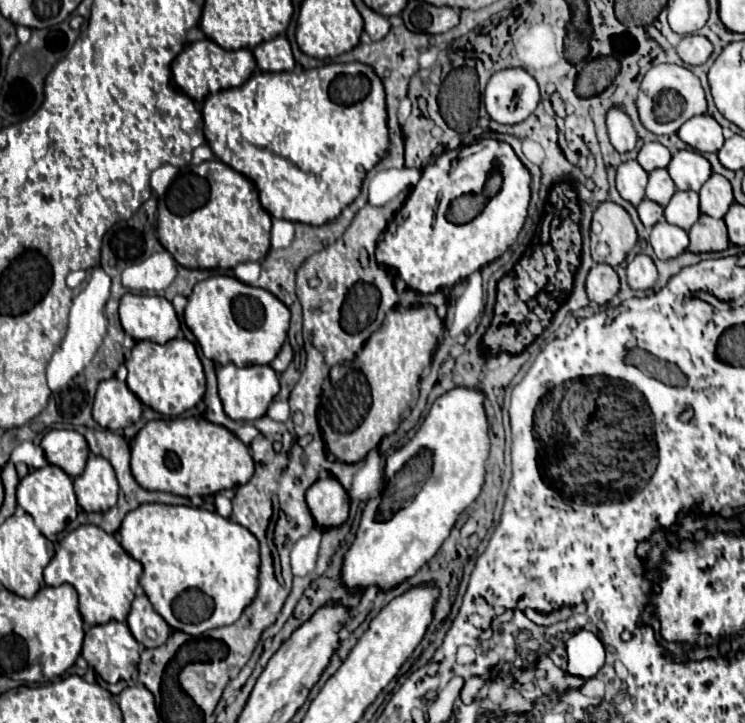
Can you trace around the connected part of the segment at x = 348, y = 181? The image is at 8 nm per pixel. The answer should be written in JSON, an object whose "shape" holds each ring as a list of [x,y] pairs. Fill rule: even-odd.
{"shape":[[[330,63],[330,65],[324,65],[324,67],[316,67],[316,69],[308,69],[308,71],[302,71],[302,73],[294,73],[294,71],[282,71],[282,73],[254,73],[242,87],[234,87],[234,89],[226,89],[218,95],[208,95],[206,101],[204,101],[204,111],[202,111],[202,117],[204,117],[204,135],[206,135],[206,141],[210,145],[210,149],[214,151],[214,155],[230,165],[234,171],[242,173],[244,177],[248,177],[258,193],[260,193],[260,203],[262,207],[272,215],[272,217],[278,217],[278,219],[288,219],[288,221],[298,221],[298,223],[328,223],[328,219],[336,219],[336,215],[340,215],[340,211],[352,203],[352,199],[358,197],[360,193],[360,185],[362,185],[362,179],[366,175],[368,169],[372,169],[384,155],[386,155],[386,149],[388,149],[388,125],[386,125],[386,99],[384,99],[384,87],[380,83],[380,79],[374,79],[372,81],[372,89],[370,93],[354,103],[354,105],[338,105],[330,99],[330,83],[340,75],[340,73],[348,73],[350,71],[350,65],[344,65],[344,63]]]}

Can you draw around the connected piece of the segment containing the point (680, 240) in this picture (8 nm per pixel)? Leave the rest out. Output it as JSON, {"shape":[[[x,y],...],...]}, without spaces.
{"shape":[[[660,219],[650,231],[650,243],[658,259],[674,259],[688,249],[688,233],[680,227],[670,225],[666,219]]]}

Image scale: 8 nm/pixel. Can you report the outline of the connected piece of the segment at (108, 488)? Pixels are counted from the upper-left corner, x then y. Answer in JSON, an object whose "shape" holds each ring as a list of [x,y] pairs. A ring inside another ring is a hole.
{"shape":[[[90,455],[84,473],[74,479],[74,493],[84,511],[108,511],[114,507],[118,483],[112,465],[98,455]]]}

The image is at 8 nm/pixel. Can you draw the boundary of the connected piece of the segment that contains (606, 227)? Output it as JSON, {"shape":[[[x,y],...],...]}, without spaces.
{"shape":[[[606,201],[592,215],[590,247],[596,263],[618,267],[636,245],[636,227],[630,215],[616,203]]]}

